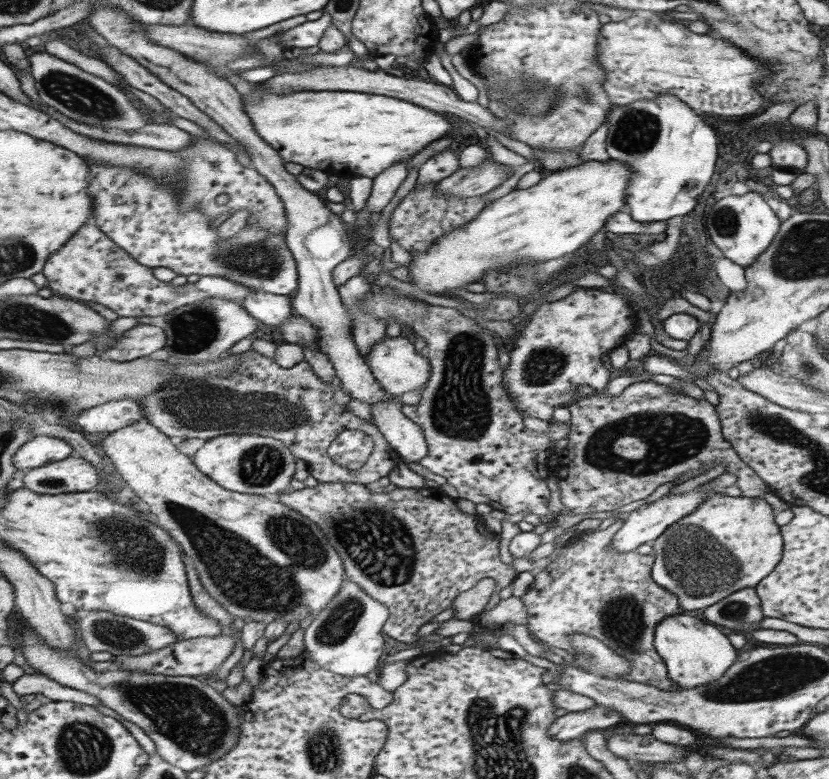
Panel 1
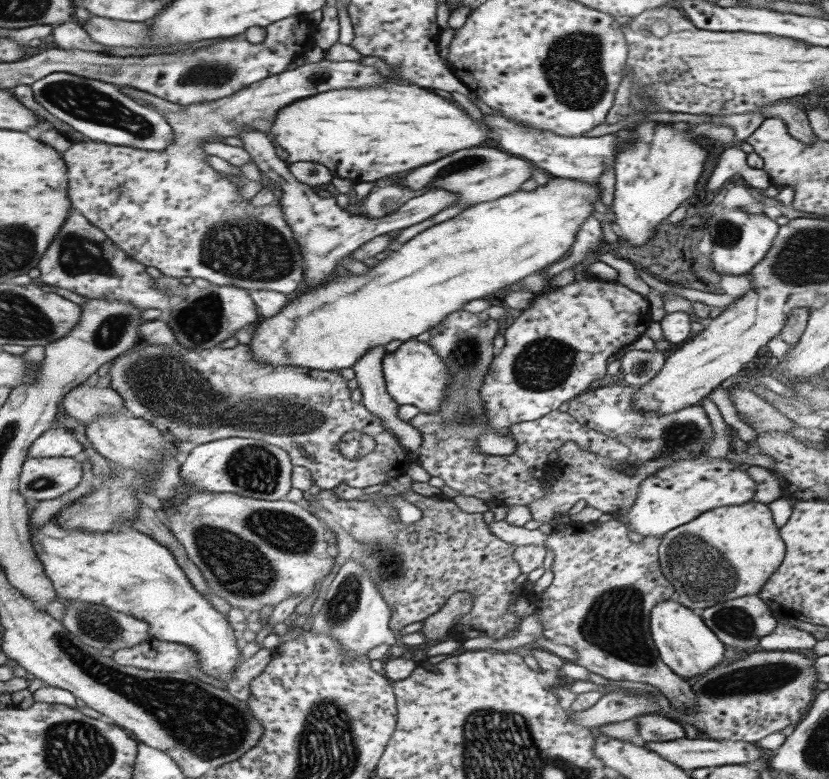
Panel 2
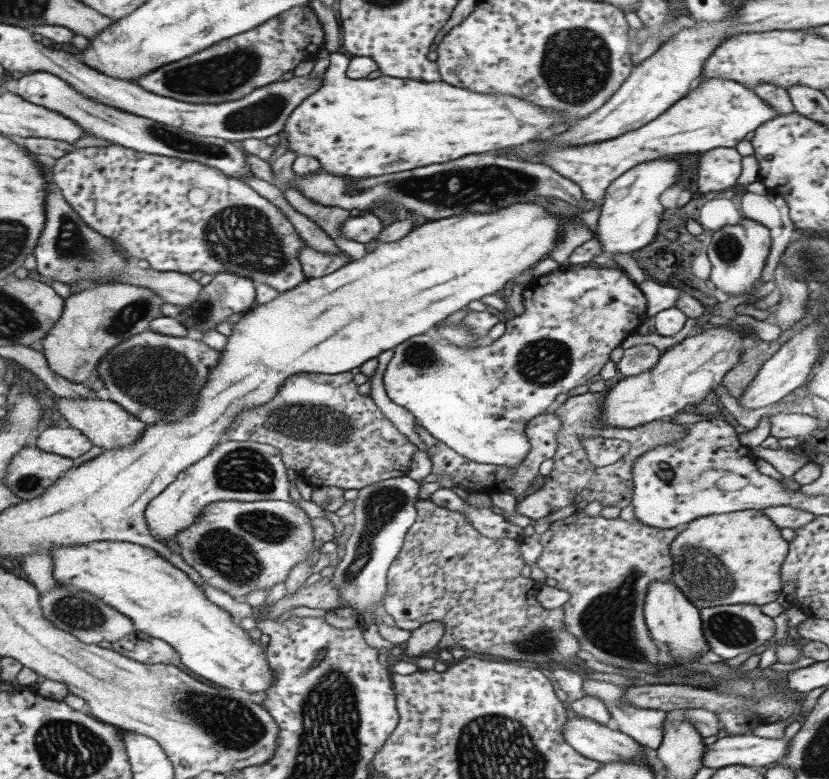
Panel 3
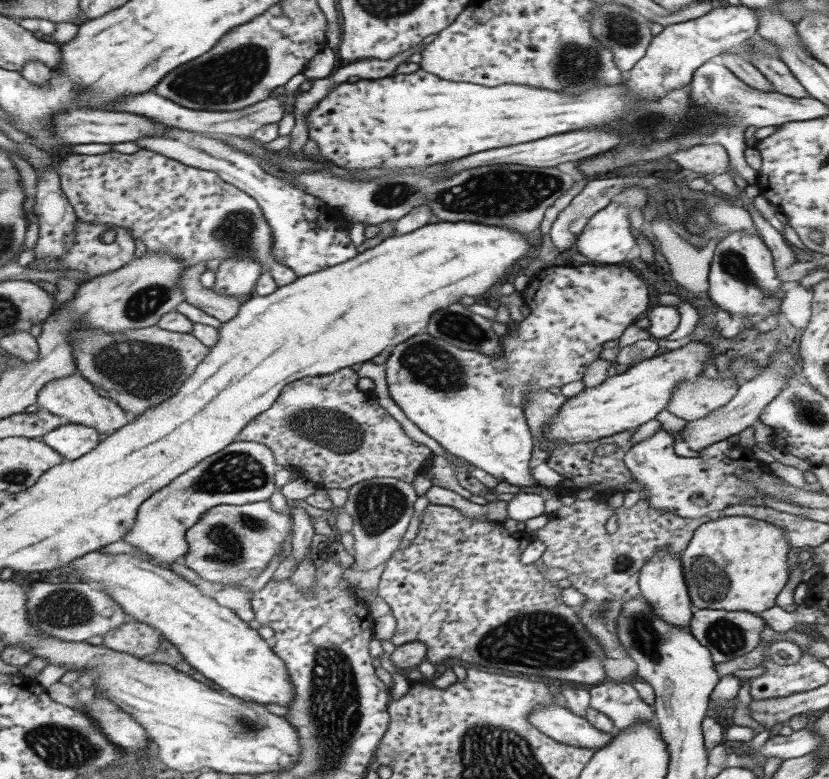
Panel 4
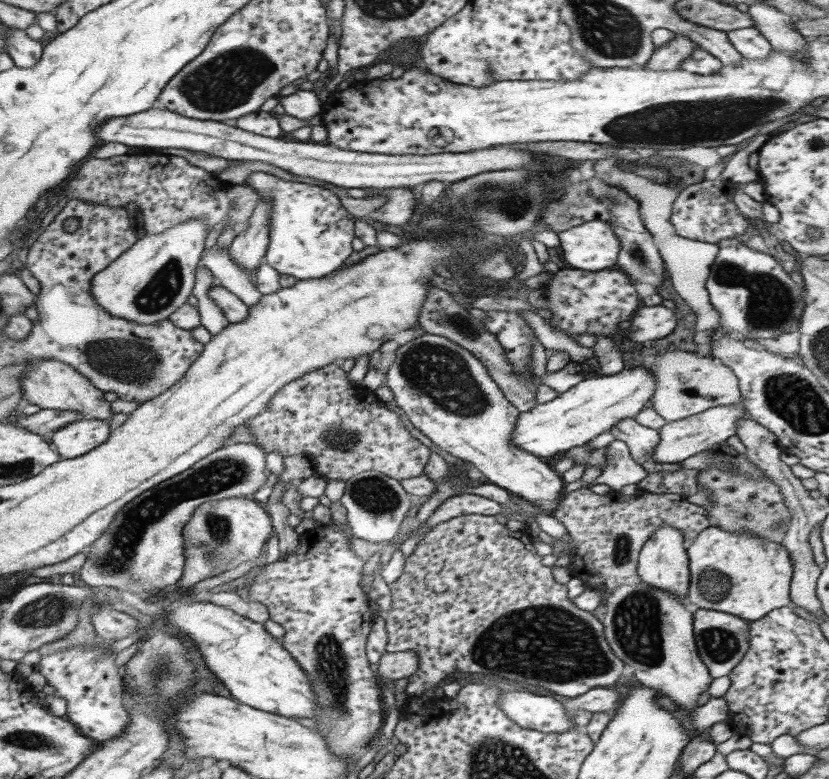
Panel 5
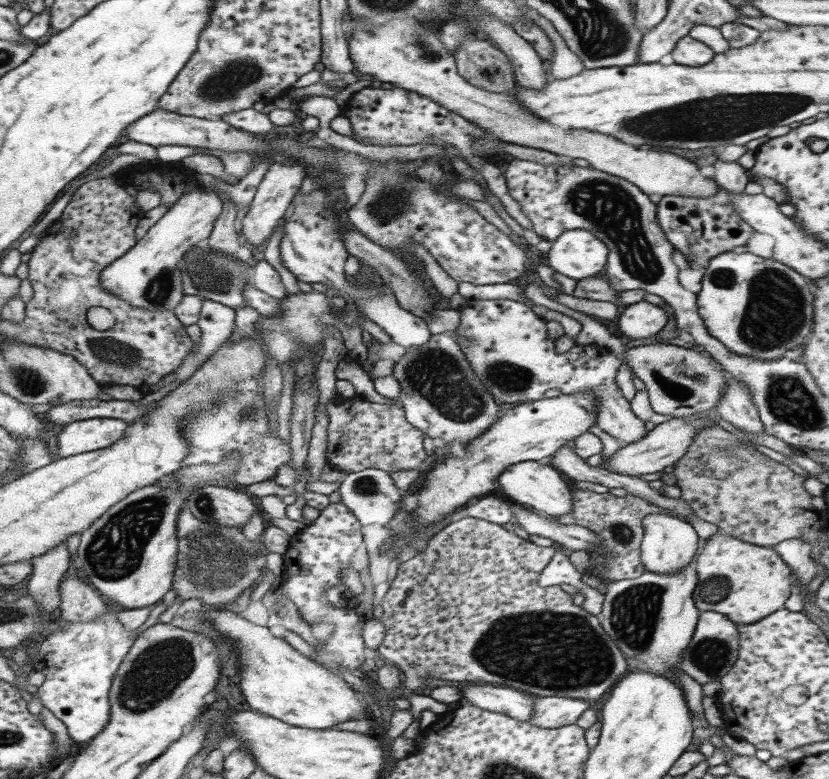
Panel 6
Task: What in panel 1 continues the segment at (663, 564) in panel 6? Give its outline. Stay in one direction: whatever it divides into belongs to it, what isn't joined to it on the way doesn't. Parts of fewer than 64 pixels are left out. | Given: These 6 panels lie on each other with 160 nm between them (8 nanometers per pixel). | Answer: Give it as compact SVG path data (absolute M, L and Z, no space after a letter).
M682 611L666 616L657 623L652 645L665 665L669 680L681 689L695 688L717 680L737 657L737 649L727 640L723 630L706 622L699 614Z

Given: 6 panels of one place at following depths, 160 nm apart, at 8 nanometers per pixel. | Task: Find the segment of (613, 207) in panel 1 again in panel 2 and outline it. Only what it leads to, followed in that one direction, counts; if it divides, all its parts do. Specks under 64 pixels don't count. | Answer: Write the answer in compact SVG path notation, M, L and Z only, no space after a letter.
M554 177L549 179L545 185L537 185L531 191L520 191L509 193L508 195L496 198L492 201L474 204L467 209L461 211L457 215L440 223L435 223L430 227L415 234L413 238L407 240L405 244L390 247L384 254L379 257L378 265L369 268L367 273L363 275L351 275L343 277L335 277L331 281L327 281L323 286L314 288L314 290L305 291L296 299L293 299L288 305L275 316L271 318L261 317L261 321L257 323L256 330L253 333L253 339L249 342L249 346L253 349L256 359L262 363L269 363L273 366L298 366L322 371L334 371L338 368L351 368L359 358L364 356L365 351L371 350L373 347L380 347L391 342L391 340L406 340L415 338L421 332L425 332L428 328L438 325L448 314L461 309L465 302L469 300L477 300L489 296L491 292L509 286L517 280L521 280L523 276L532 275L533 272L549 266L552 262L563 257L571 244L575 241L575 234L579 230L579 226L592 216L594 200L599 200L599 188L597 185L589 183L581 183L578 180L562 179Z

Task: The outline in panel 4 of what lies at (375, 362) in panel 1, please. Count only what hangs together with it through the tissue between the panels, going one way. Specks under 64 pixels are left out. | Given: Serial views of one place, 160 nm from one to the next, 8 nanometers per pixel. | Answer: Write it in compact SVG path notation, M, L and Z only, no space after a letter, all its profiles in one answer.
M551 265L544 267L530 278L525 288L521 291L523 295L523 304L529 308L529 314L523 317L513 330L505 332L500 336L500 353L495 355L481 354L474 350L462 349L453 346L445 340L431 336L430 334L416 334L399 344L394 346L387 360L384 362L385 380L389 398L399 406L401 412L413 423L421 432L430 436L435 442L441 446L444 451L449 452L452 457L463 460L469 463L474 468L481 469L483 472L491 475L499 483L505 482L515 487L530 487L538 486L531 476L531 469L529 469L529 460L533 451L535 440L529 432L526 420L522 411L522 402L526 398L526 392L534 387L534 390L549 390L549 388L560 388L567 382L575 382L581 380L582 373L587 370L587 366L591 362L595 362L600 358L602 351L601 344L608 340L615 340L621 336L621 333L631 324L639 319L639 315L647 308L652 298L652 294L643 280L639 278L633 270L627 267L617 265Z

